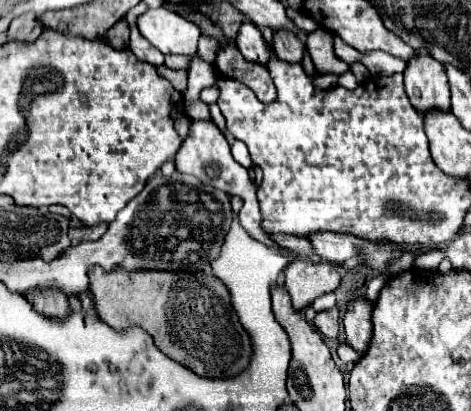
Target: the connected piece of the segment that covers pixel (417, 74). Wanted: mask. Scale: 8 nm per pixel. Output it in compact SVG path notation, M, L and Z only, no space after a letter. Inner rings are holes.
M419 50L419 56L409 60L403 76L407 98L421 116L431 110L451 112L451 92L443 64L433 60L425 50Z

